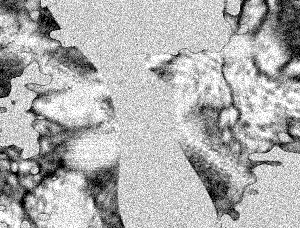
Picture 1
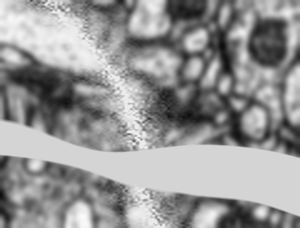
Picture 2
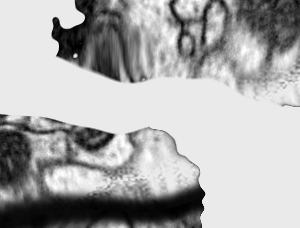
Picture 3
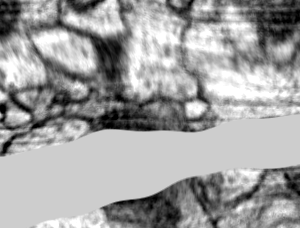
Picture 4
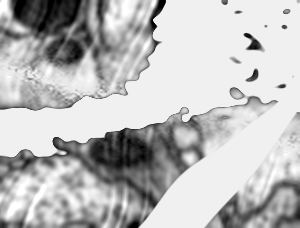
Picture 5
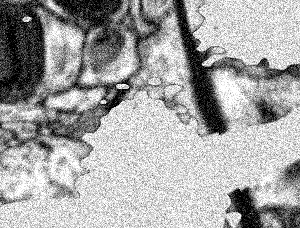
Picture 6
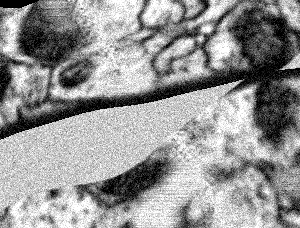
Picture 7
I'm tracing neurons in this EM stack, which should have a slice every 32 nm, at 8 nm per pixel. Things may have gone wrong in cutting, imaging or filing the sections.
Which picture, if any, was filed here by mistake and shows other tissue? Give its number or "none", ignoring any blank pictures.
2

